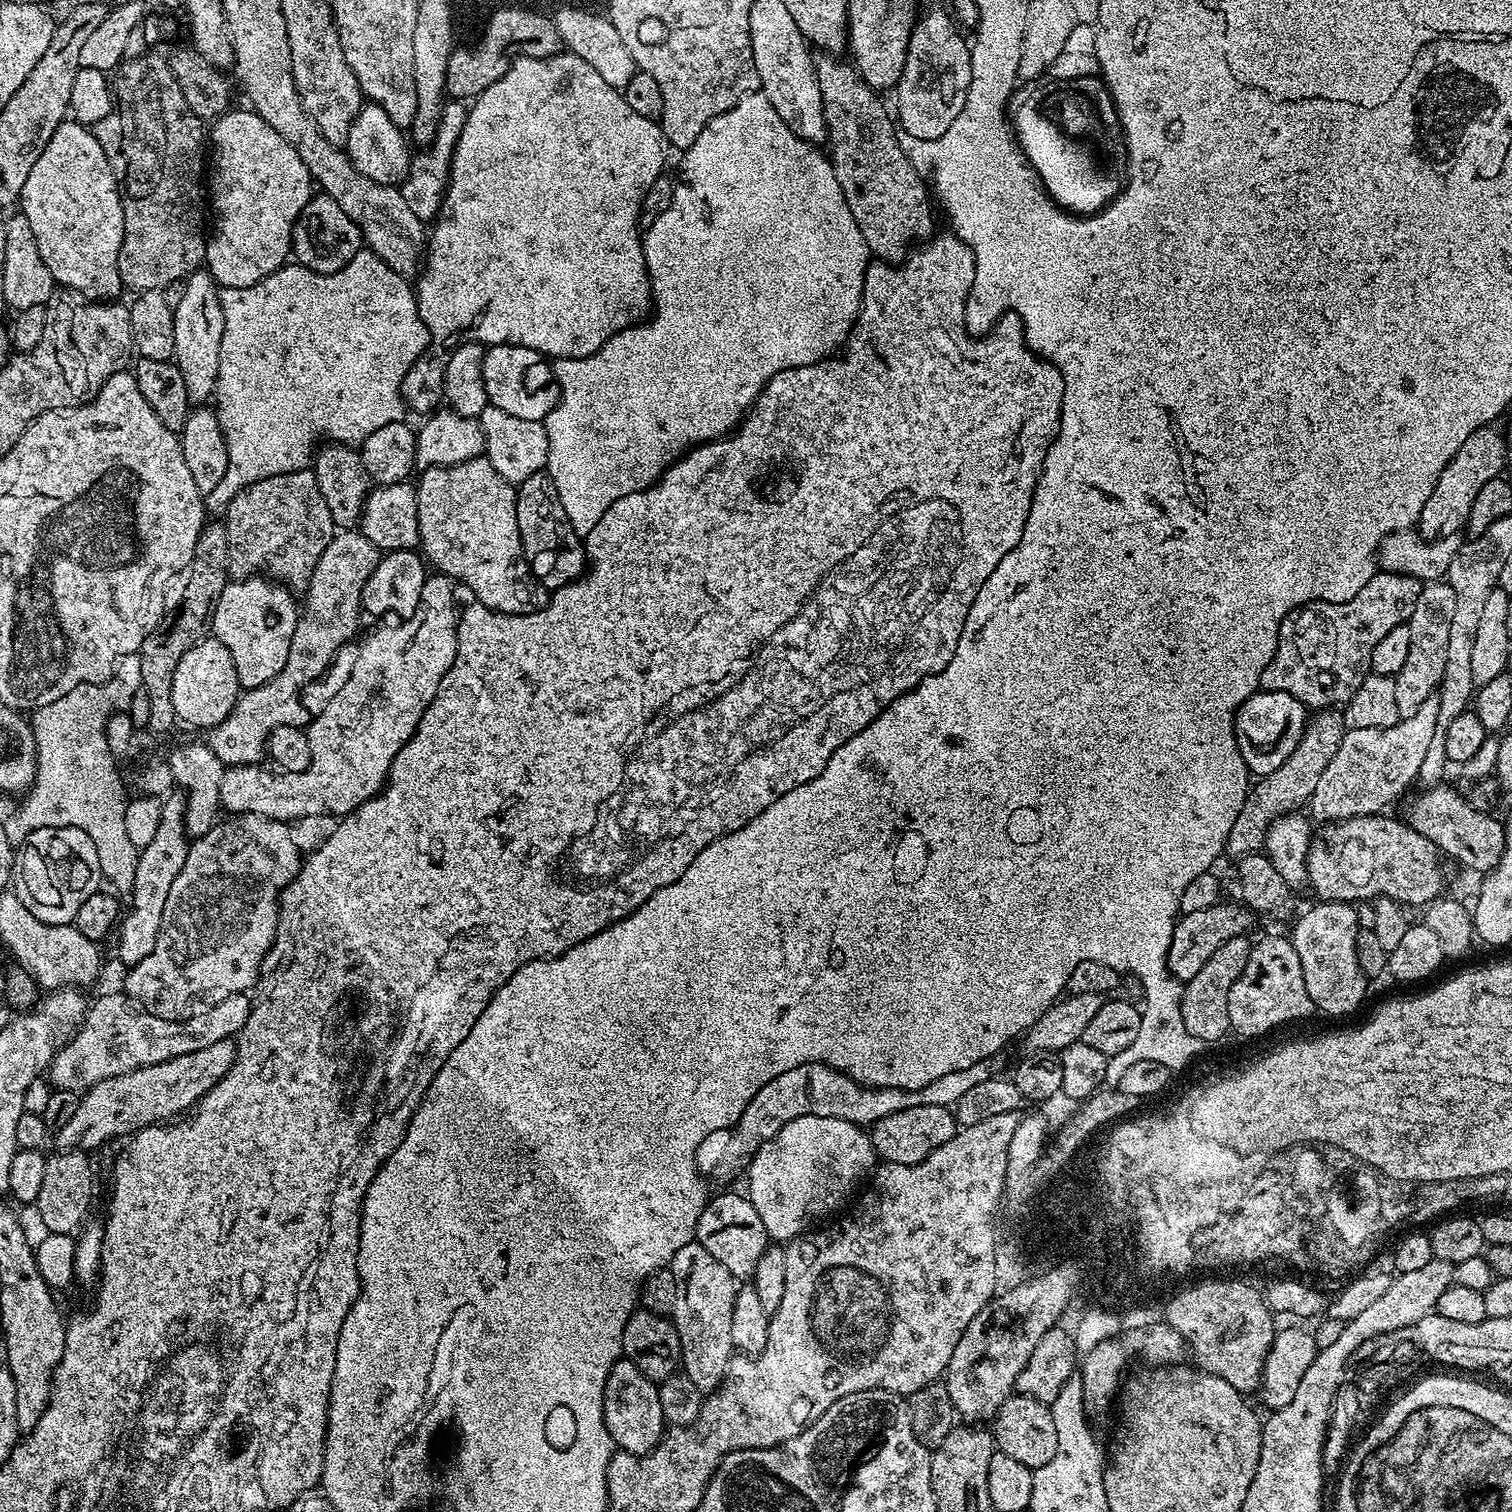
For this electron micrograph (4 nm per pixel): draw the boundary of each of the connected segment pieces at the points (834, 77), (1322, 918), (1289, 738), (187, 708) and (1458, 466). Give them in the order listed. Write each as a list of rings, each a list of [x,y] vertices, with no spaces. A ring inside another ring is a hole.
[[[832,54],[817,55],[815,62],[828,127],[826,144],[832,147],[832,169],[842,186],[846,206],[850,206],[850,214],[858,222],[862,238],[866,238],[869,253],[880,262],[899,262],[913,245],[933,235],[929,185],[924,185],[921,169],[912,165],[900,144],[889,109],[884,109],[876,97],[879,95],[860,78],[855,67],[848,62],[843,64]]]
[[[1316,902],[1309,912],[1299,913],[1291,925],[1290,939],[1294,950],[1298,950],[1298,962],[1302,962],[1306,990],[1310,990],[1313,1005],[1332,1016],[1354,1011],[1363,1002],[1369,984],[1354,954],[1358,923],[1352,908],[1348,902]]]
[[[1257,690],[1250,698],[1246,698],[1246,702],[1242,702],[1242,706],[1236,711],[1234,738],[1249,773],[1263,774],[1278,770],[1278,766],[1282,766],[1282,762],[1286,762],[1286,758],[1292,753],[1292,748],[1298,746],[1309,719],[1309,709],[1298,702],[1298,698],[1285,692]]]
[[[200,640],[193,646],[196,652],[186,650],[182,655],[184,664],[178,662],[178,669],[174,671],[176,681],[176,703],[174,714],[180,724],[189,724],[192,728],[207,730],[213,728],[234,710],[236,699],[242,691],[238,682],[238,670],[234,670],[234,658],[230,658],[230,650],[222,646],[219,640],[216,644],[208,644]]]
[[[1485,426],[1474,430],[1466,442],[1450,458],[1446,470],[1438,478],[1434,490],[1430,490],[1430,498],[1426,498],[1426,506],[1422,506],[1422,514],[1418,521],[1418,531],[1425,541],[1440,540],[1444,536],[1457,535],[1467,525],[1470,505],[1474,497],[1490,482],[1490,478],[1501,475],[1505,471],[1508,444],[1496,426]]]

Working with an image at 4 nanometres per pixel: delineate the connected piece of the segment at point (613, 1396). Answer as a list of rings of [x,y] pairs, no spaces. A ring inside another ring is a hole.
[[[627,1358],[616,1361],[604,1387],[604,1421],[609,1437],[617,1449],[651,1452],[656,1446],[657,1438],[664,1435],[666,1421],[662,1406],[657,1400],[657,1389],[657,1381],[646,1378],[646,1374],[642,1374],[638,1366],[634,1366],[634,1362]],[[628,1432],[644,1432],[644,1436],[628,1436]]]

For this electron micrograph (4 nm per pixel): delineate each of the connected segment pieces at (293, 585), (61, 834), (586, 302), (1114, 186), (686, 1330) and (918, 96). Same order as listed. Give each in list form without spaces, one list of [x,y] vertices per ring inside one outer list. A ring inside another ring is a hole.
[[[315,471],[262,478],[246,486],[228,504],[228,574],[232,580],[263,574],[289,589],[307,589],[316,563],[338,529],[318,490]]]
[[[39,828],[19,845],[12,865],[11,891],[44,924],[72,924],[82,902],[101,891],[102,877],[94,842],[77,828]]]
[[[567,50],[546,58],[516,57],[509,64],[506,74],[498,78],[498,82],[494,82],[471,101],[461,137],[453,152],[451,179],[448,181],[444,203],[426,240],[426,255],[414,291],[418,314],[426,326],[431,343],[441,344],[436,346],[444,350],[473,342],[485,346],[517,344],[538,350],[548,358],[573,360],[594,354],[614,334],[643,321],[652,308],[652,283],[648,280],[644,257],[640,207],[646,190],[650,190],[650,186],[654,186],[654,182],[665,171],[664,148],[666,141],[659,123],[650,118],[642,118],[642,114],[630,110],[623,91],[610,86],[582,58]]]
[[[1060,84],[1024,85],[1013,91],[1010,101],[1010,119],[1016,133],[1016,141],[1020,143],[1020,149],[1028,153],[1028,161],[1032,163],[1036,172],[1040,175],[1040,181],[1044,183],[1044,189],[1049,192],[1053,200],[1061,208],[1073,214],[1091,214],[1107,208],[1112,203],[1110,194],[1114,190],[1122,190],[1118,187],[1118,180],[1114,176],[1102,176],[1102,172],[1092,164],[1088,154],[1076,146],[1076,130],[1070,126],[1053,126],[1044,124],[1040,132],[1032,128],[1032,96],[1058,97]],[[1041,136],[1044,139],[1044,148],[1036,144],[1032,148],[1032,140]]]
[[[698,1243],[682,1246],[670,1265],[674,1282],[678,1282],[680,1301],[674,1306],[670,1319],[678,1330],[682,1372],[689,1376],[703,1394],[715,1392],[732,1360],[734,1349],[730,1338],[730,1322],[734,1315],[734,1298],[738,1281]]]
[[[932,8],[917,19],[910,34],[900,81],[894,89],[894,116],[899,131],[923,140],[937,140],[950,130],[954,118],[958,118],[962,106],[966,106],[966,90],[970,90],[972,77],[969,41],[960,37],[962,32],[955,19],[941,8]]]

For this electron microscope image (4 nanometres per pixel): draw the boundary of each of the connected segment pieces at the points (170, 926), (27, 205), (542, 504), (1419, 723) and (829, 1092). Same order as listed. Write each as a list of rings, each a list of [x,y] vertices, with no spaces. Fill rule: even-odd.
[[[253,812],[233,815],[231,818],[221,819],[210,831],[195,837],[189,843],[186,854],[186,866],[182,866],[182,874],[174,878],[174,886],[170,886],[170,898],[166,898],[166,910],[162,910],[162,926],[158,930],[158,942],[154,942],[154,950],[142,958],[142,962],[131,965],[127,969],[128,977],[122,985],[123,991],[131,996],[141,1009],[147,1010],[154,1016],[172,1018],[177,1015],[180,1004],[184,1004],[195,992],[216,992],[215,994],[227,994],[230,992],[247,993],[255,985],[260,975],[260,964],[264,961],[264,955],[270,950],[270,946],[276,937],[276,927],[280,917],[280,894],[300,872],[302,852],[296,849],[292,836],[288,833],[289,825],[279,820],[271,820],[265,816],[256,816]]]
[[[66,118],[54,130],[46,150],[38,154],[38,162],[30,170],[26,178],[26,186],[22,186],[22,194],[18,208],[24,214],[34,232],[38,253],[49,268],[57,285],[65,289],[81,292],[93,302],[104,302],[116,298],[122,292],[120,271],[118,270],[118,254],[124,241],[124,208],[120,204],[120,190],[116,176],[112,173],[110,162],[98,146],[98,138],[91,127]]]
[[[547,471],[530,474],[516,490],[518,530],[522,538],[524,556],[532,565],[532,573],[549,590],[565,588],[586,572],[586,553],[581,537],[572,528],[566,510],[558,498],[558,490]]]
[[[1435,695],[1426,698],[1422,706],[1411,718],[1400,719],[1396,725],[1380,729],[1349,727],[1342,738],[1342,746],[1338,746],[1338,754],[1330,758],[1330,766],[1326,766],[1318,790],[1314,790],[1310,801],[1310,816],[1313,821],[1335,822],[1349,820],[1355,816],[1374,816],[1385,811],[1387,804],[1392,804],[1408,787],[1417,783],[1422,762],[1426,759],[1426,750],[1430,750],[1430,741],[1434,739],[1434,730],[1438,728],[1438,710],[1440,701]]]
[[[999,1051],[991,1055],[990,1058],[980,1059],[966,1070],[951,1071],[950,1074],[936,1078],[927,1086],[920,1088],[918,1091],[906,1091],[896,1087],[871,1088],[868,1085],[858,1083],[847,1072],[838,1071],[824,1063],[802,1063],[791,1070],[780,1072],[768,1083],[764,1083],[759,1088],[757,1094],[750,1100],[746,1110],[739,1116],[736,1124],[723,1128],[722,1130],[711,1131],[699,1143],[698,1150],[695,1151],[695,1166],[700,1174],[706,1178],[717,1178],[720,1182],[730,1182],[736,1176],[740,1177],[747,1171],[747,1167],[752,1162],[753,1154],[761,1148],[766,1141],[772,1140],[782,1130],[786,1122],[793,1121],[794,1118],[816,1116],[826,1118],[842,1118],[851,1124],[857,1124],[860,1127],[867,1127],[875,1124],[884,1117],[892,1113],[898,1113],[900,1110],[906,1110],[913,1106],[944,1106],[953,1107],[957,1105],[965,1092],[985,1080],[1001,1077],[1008,1068],[1010,1060],[1007,1060],[1007,1053]]]

